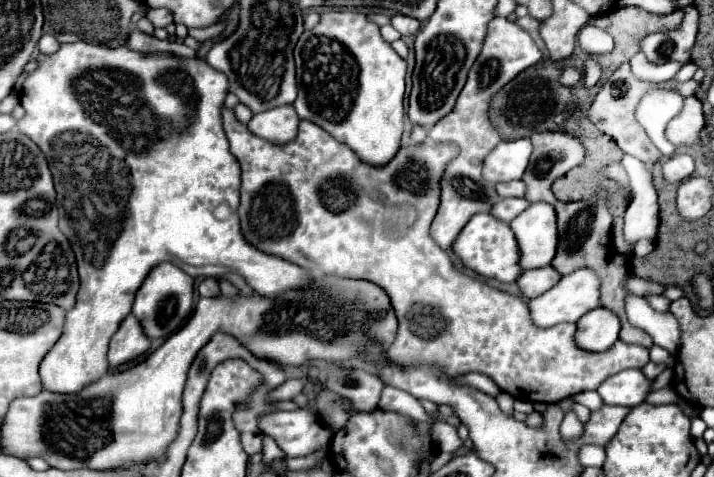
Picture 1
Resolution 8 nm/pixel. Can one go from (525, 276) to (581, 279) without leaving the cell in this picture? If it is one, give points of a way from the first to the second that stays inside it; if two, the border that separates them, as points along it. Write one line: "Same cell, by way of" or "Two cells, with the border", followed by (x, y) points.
Two cells, with the border (528, 300), (536, 298), (536, 296), (541, 296), (543, 293), (546, 293), (546, 290), (553, 288), (558, 283), (558, 280), (561, 280), (561, 275)

